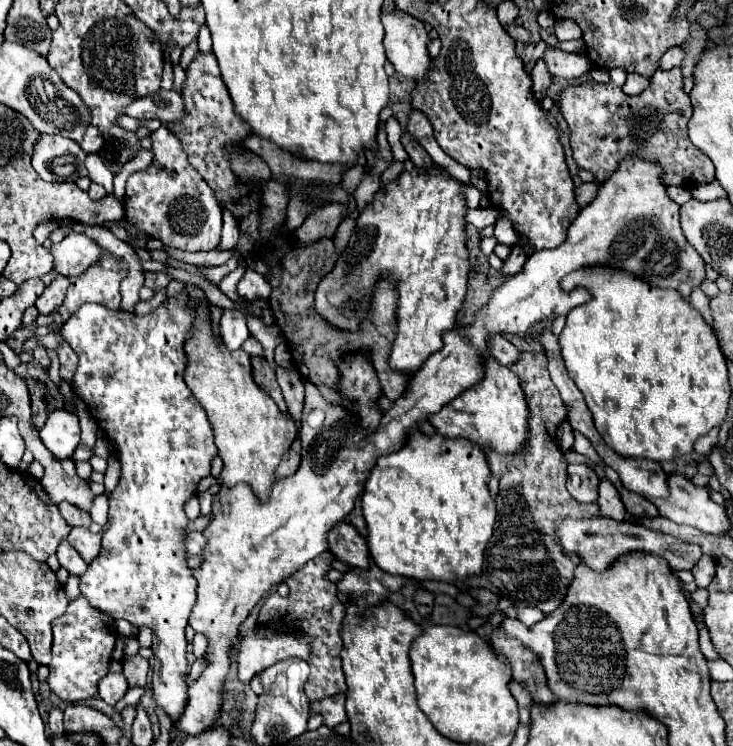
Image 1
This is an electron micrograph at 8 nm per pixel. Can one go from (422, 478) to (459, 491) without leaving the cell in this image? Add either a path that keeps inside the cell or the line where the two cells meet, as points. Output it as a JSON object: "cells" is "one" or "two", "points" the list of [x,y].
{"cells":"one","points":[[441,487]]}

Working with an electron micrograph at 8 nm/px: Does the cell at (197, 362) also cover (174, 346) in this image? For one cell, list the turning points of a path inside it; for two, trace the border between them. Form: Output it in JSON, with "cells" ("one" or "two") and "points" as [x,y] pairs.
{"cells":"two","points":[[194,300],[196,319],[194,331],[189,335],[184,346],[188,359],[184,380],[188,388],[194,393],[196,400],[208,413],[215,440]]}

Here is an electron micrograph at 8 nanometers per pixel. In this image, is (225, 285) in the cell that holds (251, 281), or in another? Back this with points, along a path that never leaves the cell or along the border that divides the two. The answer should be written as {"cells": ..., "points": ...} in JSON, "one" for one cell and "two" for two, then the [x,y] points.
{"cells":"two","points":[[247,267],[246,272],[244,272],[244,275],[238,282],[237,293],[244,302],[250,305]]}

